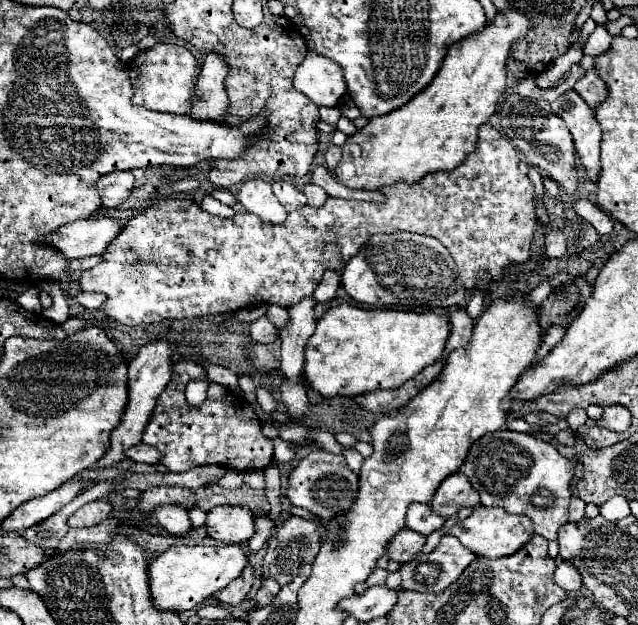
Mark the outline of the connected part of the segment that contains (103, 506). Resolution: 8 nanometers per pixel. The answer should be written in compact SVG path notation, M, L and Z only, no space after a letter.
M95 500L85 506L81 506L71 518L69 526L71 528L85 528L85 526L97 526L101 520L109 518L111 514L111 504L105 500Z

